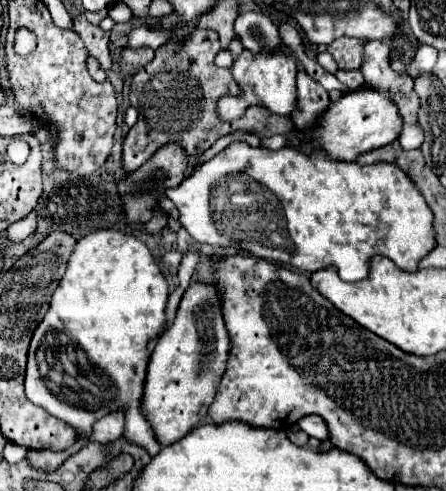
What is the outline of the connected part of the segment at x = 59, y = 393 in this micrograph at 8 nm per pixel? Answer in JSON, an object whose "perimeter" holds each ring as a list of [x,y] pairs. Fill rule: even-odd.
{"perimeter":[[[110,228],[80,238],[50,310],[30,342],[25,374],[28,400],[76,428],[78,436],[86,436],[102,416],[122,410],[126,412],[124,438],[156,456],[162,446],[142,414],[140,402],[150,360],[148,342],[166,324],[168,294],[168,282],[142,240]],[[46,334],[50,334],[50,354],[54,350],[54,356],[38,354]]]}

